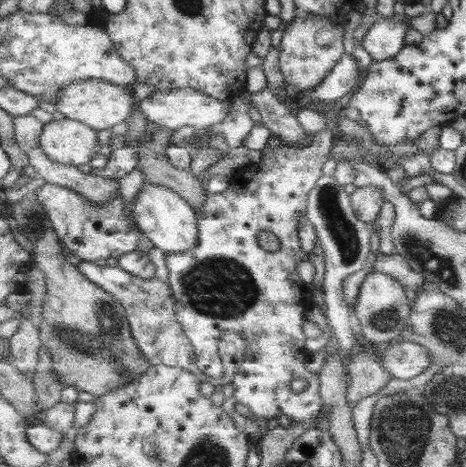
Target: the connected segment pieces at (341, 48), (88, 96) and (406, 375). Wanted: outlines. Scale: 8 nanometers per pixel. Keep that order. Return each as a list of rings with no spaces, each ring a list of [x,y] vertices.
[[[299,9],[290,24],[284,28],[281,27],[279,15],[268,15],[265,24],[269,29],[282,30],[282,40],[279,45],[280,67],[291,91],[312,90],[319,86],[345,54],[345,42],[343,42],[345,30],[339,23],[329,19],[308,18],[306,11]]]
[[[91,79],[71,82],[67,88],[63,88],[55,108],[66,118],[80,120],[81,123],[100,131],[109,130],[131,119],[135,101],[138,100],[131,87],[113,84],[107,80]]]
[[[400,340],[382,347],[381,357],[387,372],[395,379],[409,380],[431,366],[431,351],[413,341]]]

